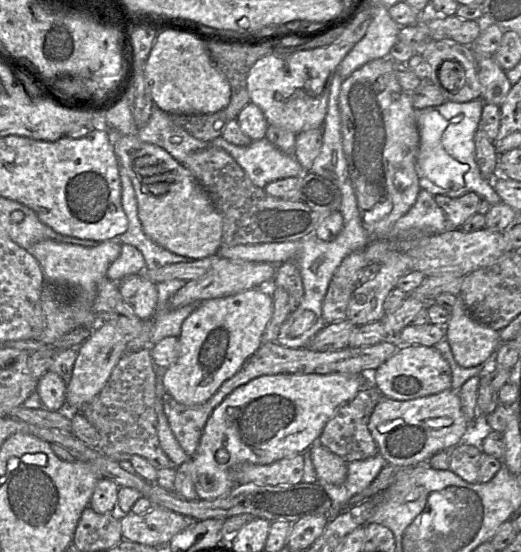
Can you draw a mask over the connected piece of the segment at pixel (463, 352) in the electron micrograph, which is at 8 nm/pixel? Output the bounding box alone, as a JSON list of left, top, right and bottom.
[445,297,502,368]

